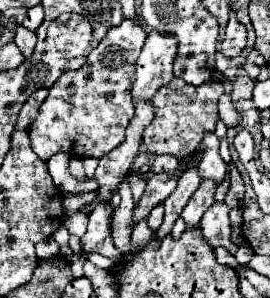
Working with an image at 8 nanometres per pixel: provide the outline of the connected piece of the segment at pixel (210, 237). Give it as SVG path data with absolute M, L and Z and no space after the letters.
M215 201L215 203L205 211L199 227L201 227L201 231L203 231L205 241L207 241L211 247L225 247L225 249L229 249L231 253L235 253L235 251L237 251L237 245L231 243L229 211L231 211L231 209L229 209L227 203L217 203L217 201Z

